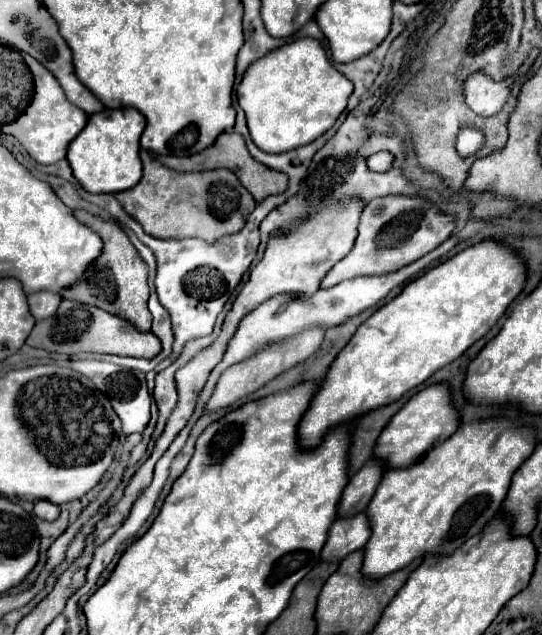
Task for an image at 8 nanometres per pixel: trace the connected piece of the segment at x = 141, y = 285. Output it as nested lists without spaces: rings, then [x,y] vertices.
[[[75,211],[75,217],[91,227],[101,239],[103,239],[103,253],[91,265],[91,269],[85,273],[85,281],[77,287],[71,287],[63,293],[63,299],[87,303],[93,307],[99,307],[111,315],[119,315],[121,319],[131,321],[139,331],[149,331],[151,329],[151,313],[147,309],[147,299],[149,299],[149,287],[147,287],[147,265],[139,257],[137,249],[131,245],[129,237],[123,233],[123,229],[117,223],[103,221],[101,217],[95,217],[87,211]]]

